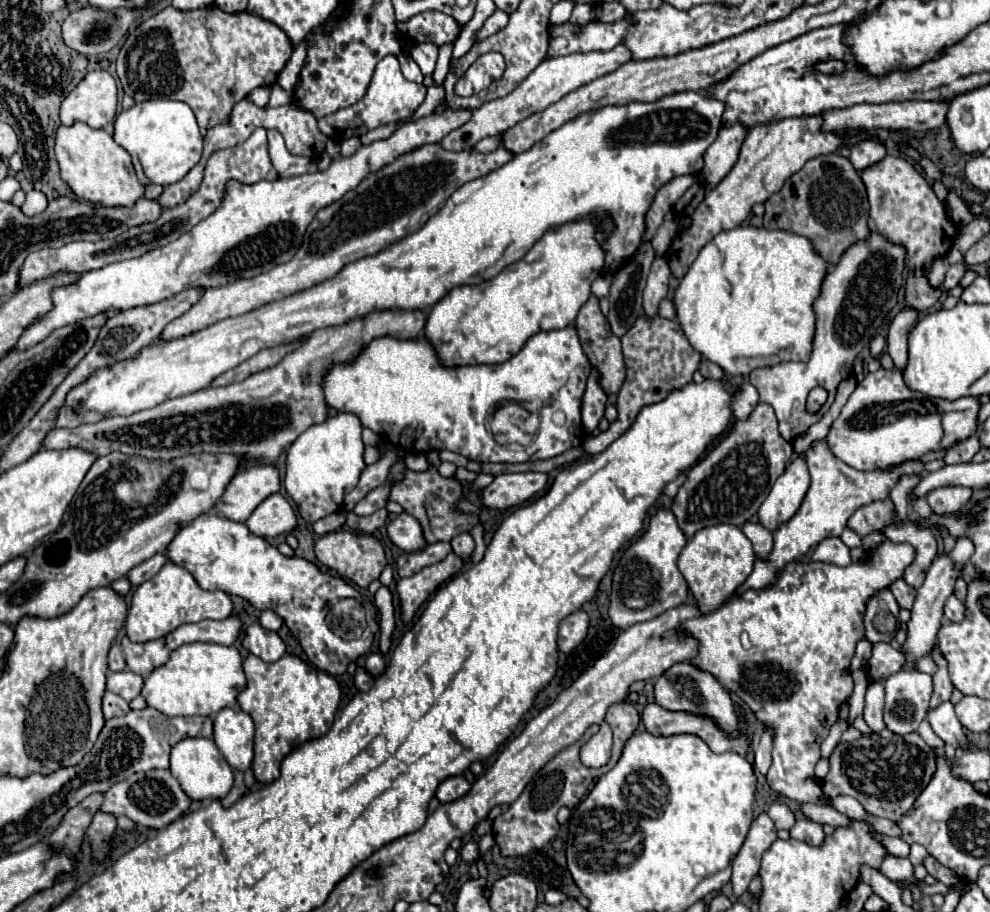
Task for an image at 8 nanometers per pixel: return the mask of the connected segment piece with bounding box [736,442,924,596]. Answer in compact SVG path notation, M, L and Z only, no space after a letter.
M826 442L814 444L806 452L806 464L810 470L812 484L806 492L806 498L804 498L800 510L794 514L794 518L788 524L782 524L776 530L774 550L772 550L770 558L768 560L756 560L752 576L748 576L748 580L740 586L740 592L736 592L736 596L748 588L764 588L764 586L772 584L772 580L776 578L774 570L782 570L784 564L806 554L810 546L816 546L824 538L840 536L842 530L846 528L848 518L860 506L890 498L890 490L898 484L898 480L904 474L912 476L912 474L924 472L924 464L920 460L908 460L908 462L902 462L902 464L886 468L886 470L856 470L856 468L850 468L848 464L844 464L842 460L836 460L836 456L832 456L832 452L828 452Z

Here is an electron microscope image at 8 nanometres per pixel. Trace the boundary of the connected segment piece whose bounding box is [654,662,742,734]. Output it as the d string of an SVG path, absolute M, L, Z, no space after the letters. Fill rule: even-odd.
M688 662L674 664L668 672L664 672L654 686L654 696L656 696L656 704L660 704L662 708L666 708L670 712L690 712L690 714L700 714L700 716L712 718L716 722L716 726L722 728L726 734L734 734L734 732L742 730L738 712L730 700L728 690L722 688L720 682L712 674L700 672L698 668L694 668Z

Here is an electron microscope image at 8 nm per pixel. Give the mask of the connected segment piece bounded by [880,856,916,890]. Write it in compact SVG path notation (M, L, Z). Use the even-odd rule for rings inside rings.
M886 856L882 866L880 866L880 872L890 878L890 880L900 880L906 884L906 890L908 890L908 882L914 882L916 884L916 878L912 874L912 862L908 862L908 858L900 860L896 856Z

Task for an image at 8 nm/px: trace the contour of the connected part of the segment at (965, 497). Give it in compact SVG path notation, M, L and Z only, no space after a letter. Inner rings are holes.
M952 486L952 488L938 488L936 492L930 492L926 500L936 514L950 516L950 514L962 512L964 506L968 504L970 496L972 496L970 488Z

